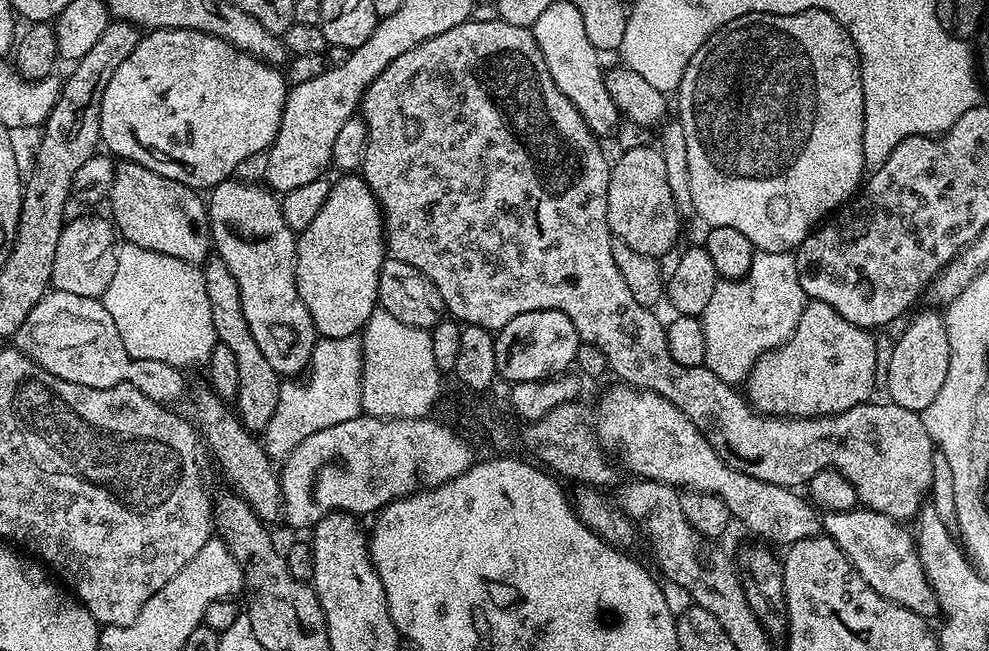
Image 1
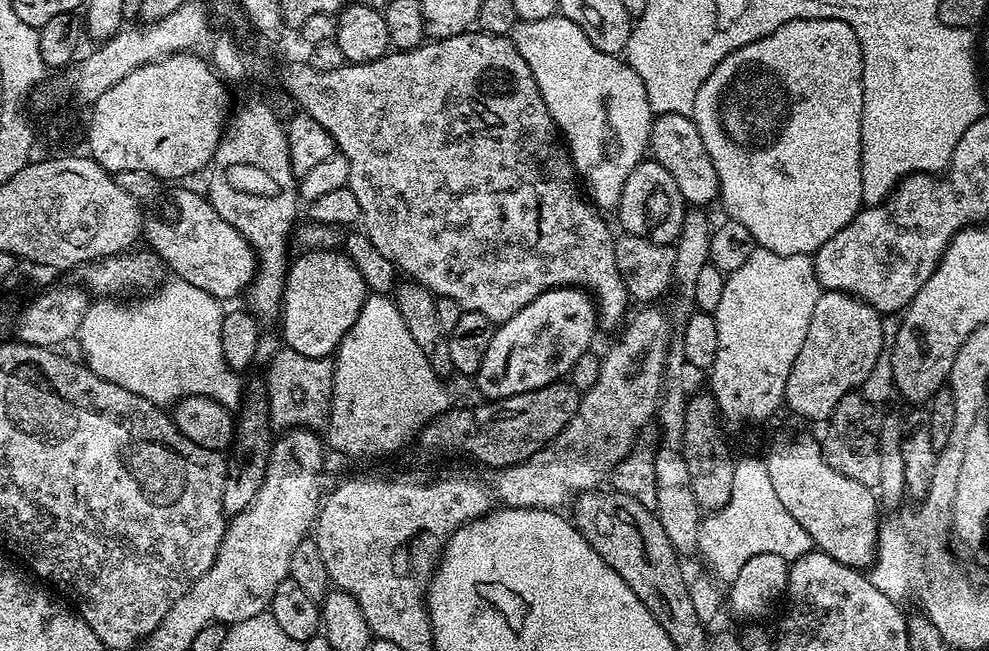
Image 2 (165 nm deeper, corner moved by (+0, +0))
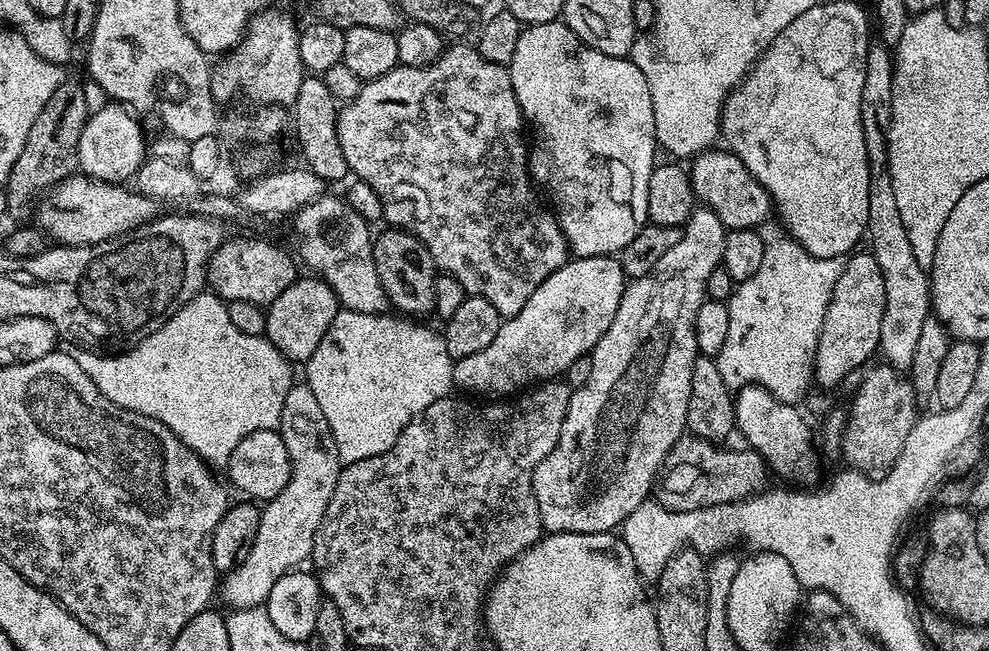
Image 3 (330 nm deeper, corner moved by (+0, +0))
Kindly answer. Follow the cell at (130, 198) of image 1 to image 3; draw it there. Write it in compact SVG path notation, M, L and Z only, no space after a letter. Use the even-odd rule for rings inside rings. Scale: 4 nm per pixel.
M240 236L237 240L228 238L208 259L207 283L211 291L225 302L237 300L267 306L274 302L274 298L278 298L278 294L282 294L282 290L296 283L297 261L293 260L286 253L279 252L268 240L251 240L248 236Z

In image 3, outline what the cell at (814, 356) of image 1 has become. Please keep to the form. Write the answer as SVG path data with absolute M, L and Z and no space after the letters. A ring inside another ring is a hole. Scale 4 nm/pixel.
M853 251L845 259L842 274L838 282L834 282L830 306L826 306L826 318L816 343L814 380L824 388L842 383L855 368L863 369L869 363L867 360L877 355L880 347L879 334L883 311L886 310L886 285L871 251L860 251Z

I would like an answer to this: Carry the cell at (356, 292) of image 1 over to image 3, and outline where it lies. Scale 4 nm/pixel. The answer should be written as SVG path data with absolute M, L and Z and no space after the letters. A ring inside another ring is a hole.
M304 274L291 284L274 302L267 305L266 335L269 342L290 362L306 362L318 350L318 342L326 338L330 322L334 322L336 313L341 311L340 301L334 290L325 280L312 274Z

